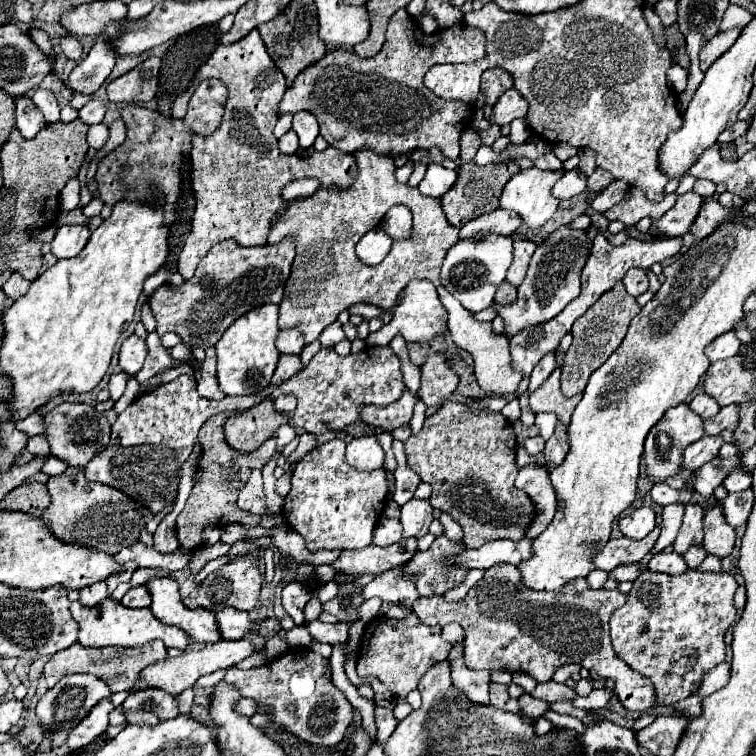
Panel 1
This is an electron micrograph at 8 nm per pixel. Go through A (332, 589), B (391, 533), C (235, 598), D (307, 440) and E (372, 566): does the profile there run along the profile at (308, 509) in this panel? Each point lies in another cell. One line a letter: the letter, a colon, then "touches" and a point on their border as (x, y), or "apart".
A: apart
B: touches (374, 529)
C: apart
D: touches (304, 456)
E: touches (356, 549)

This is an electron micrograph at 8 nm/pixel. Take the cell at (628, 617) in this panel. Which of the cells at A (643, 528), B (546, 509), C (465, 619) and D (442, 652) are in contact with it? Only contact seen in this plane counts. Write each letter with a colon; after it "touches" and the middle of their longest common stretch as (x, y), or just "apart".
A: apart
B: apart
C: touches (623, 659)
D: apart

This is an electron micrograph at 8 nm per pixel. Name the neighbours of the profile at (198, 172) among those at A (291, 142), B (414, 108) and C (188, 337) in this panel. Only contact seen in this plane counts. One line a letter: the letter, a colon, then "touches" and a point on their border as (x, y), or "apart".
A: touches (281, 151)
B: touches (340, 150)
C: touches (221, 241)

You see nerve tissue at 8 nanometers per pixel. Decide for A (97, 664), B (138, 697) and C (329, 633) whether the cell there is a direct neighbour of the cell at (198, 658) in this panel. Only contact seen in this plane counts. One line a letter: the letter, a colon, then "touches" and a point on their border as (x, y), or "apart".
A: touches (149, 665)
B: touches (161, 689)
C: apart

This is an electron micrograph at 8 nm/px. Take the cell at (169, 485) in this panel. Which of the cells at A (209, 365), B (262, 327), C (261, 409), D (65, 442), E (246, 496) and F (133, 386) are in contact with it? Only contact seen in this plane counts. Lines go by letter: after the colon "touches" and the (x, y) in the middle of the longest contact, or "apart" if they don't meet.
A: touches (207, 397)
B: touches (248, 394)
C: touches (252, 406)
D: touches (109, 439)
E: apart
F: touches (129, 405)

